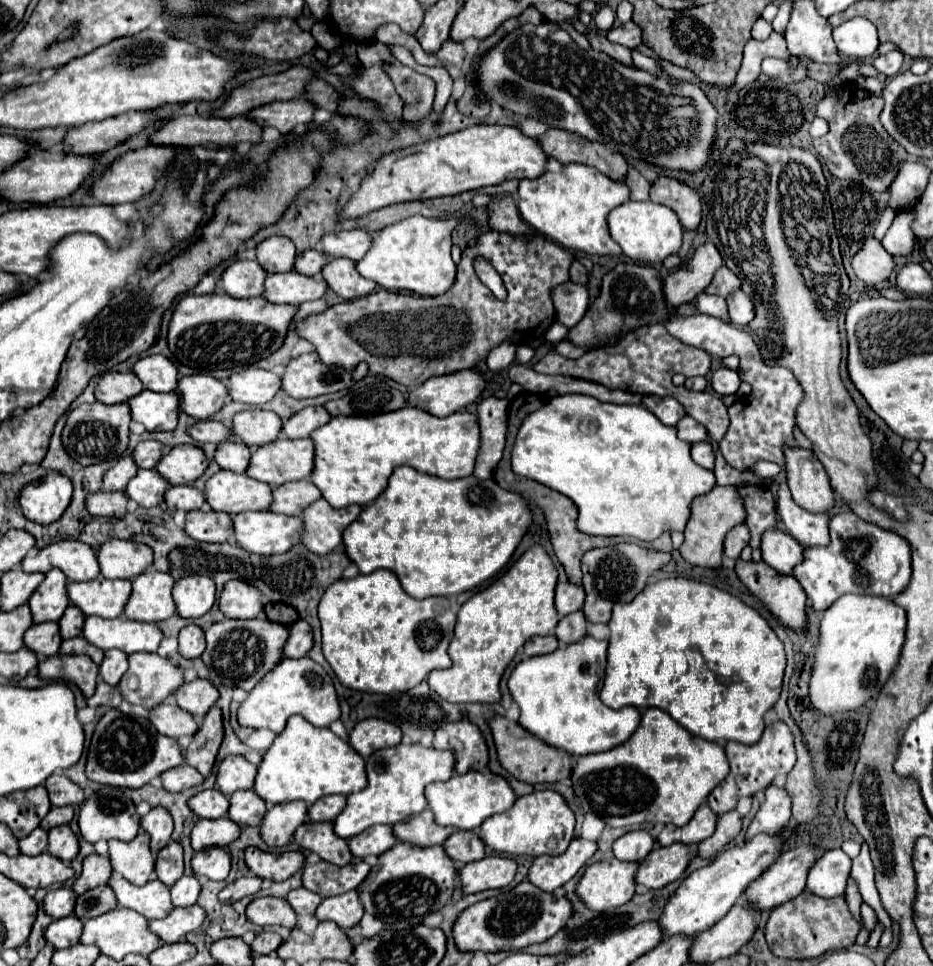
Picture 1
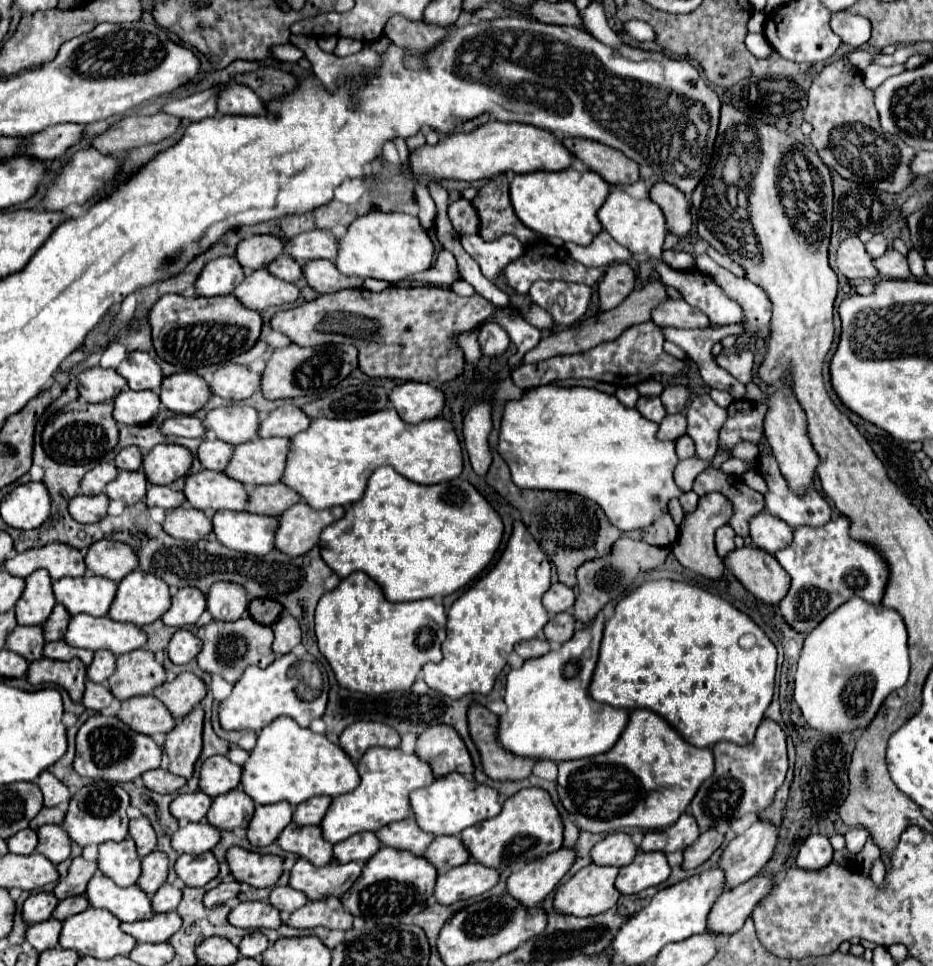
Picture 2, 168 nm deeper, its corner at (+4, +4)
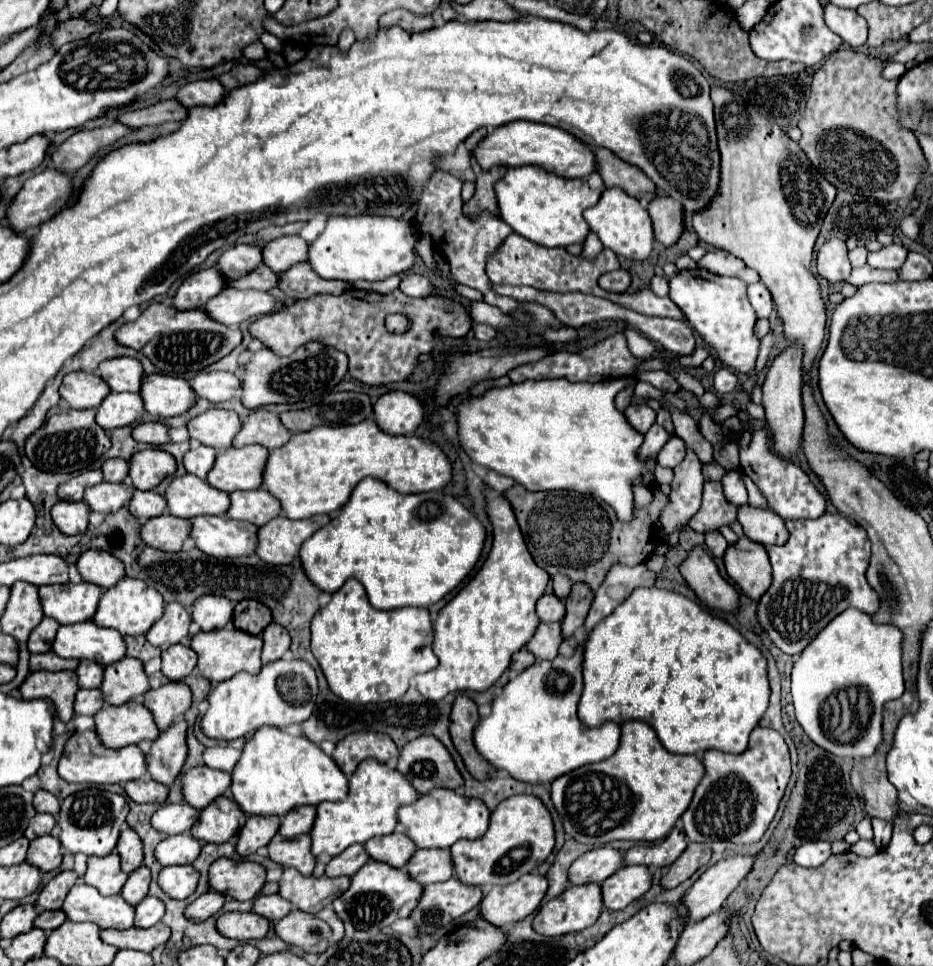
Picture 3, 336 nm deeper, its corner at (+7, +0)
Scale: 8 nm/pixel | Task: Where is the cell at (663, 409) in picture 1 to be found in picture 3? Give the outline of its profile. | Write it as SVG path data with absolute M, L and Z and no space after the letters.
M630 404L624 412L628 422L642 434L650 430L650 426L656 422L656 412L646 404Z

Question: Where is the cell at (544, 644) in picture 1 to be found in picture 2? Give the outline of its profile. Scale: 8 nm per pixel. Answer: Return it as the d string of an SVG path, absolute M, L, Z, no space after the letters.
M533 638L533 640L525 640L525 642L519 642L515 646L515 652L523 658L523 660L529 660L529 658L539 658L543 654L549 652L549 642L545 638Z

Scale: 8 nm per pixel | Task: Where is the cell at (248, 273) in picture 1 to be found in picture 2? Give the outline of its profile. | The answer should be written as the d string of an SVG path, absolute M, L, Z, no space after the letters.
M221 256L205 264L201 274L195 280L195 294L197 296L221 296L231 294L235 286L245 278L243 268L235 258Z

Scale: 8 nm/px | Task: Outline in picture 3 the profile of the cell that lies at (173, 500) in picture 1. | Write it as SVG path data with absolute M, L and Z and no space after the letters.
M134 490L134 498L132 502L128 504L130 512L136 516L136 518L154 518L154 516L160 516L168 510L166 506L166 498L158 492L140 492L140 490Z

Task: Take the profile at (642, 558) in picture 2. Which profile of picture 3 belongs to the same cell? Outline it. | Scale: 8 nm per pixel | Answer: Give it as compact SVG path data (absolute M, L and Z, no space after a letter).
M576 582L572 586L572 592L566 598L566 616L562 620L564 638L570 638L576 632L576 628L580 628L584 624L584 618L590 610L592 600L594 600L594 592L590 590L588 584Z

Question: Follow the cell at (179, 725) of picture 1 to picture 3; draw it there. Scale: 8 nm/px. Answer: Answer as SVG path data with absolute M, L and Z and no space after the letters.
M130 700L122 706L104 706L94 720L100 740L112 748L156 740L160 736L160 730L142 700Z

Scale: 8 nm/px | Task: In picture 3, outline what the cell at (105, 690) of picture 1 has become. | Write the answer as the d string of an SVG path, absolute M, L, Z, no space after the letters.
M82 688L82 690L78 690L76 702L74 702L74 712L76 714L94 716L102 706L104 706L104 698L102 698L100 688Z

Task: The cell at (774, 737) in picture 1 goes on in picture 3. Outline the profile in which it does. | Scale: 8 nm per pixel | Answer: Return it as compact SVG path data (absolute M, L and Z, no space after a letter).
M756 726L750 734L750 744L742 754L708 750L702 762L706 774L698 784L690 806L682 814L688 840L708 844L720 838L736 844L760 840L770 826L790 780L790 754L784 738L774 728Z

